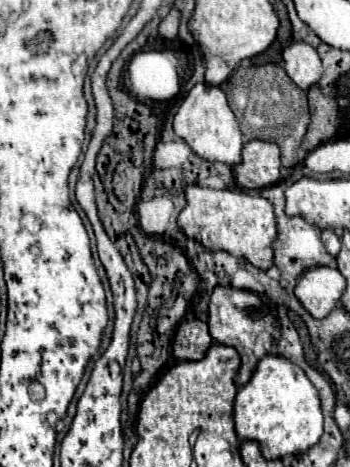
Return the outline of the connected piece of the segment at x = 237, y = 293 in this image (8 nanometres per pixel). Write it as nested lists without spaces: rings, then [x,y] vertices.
[[[217,286],[209,300],[207,324],[209,324],[209,334],[215,342],[231,346],[239,352],[241,368],[235,376],[235,384],[243,386],[251,378],[257,362],[269,352],[269,348],[273,344],[273,332],[275,332],[273,318],[263,312],[263,302],[257,294],[253,294],[249,290],[239,290],[233,286]]]

